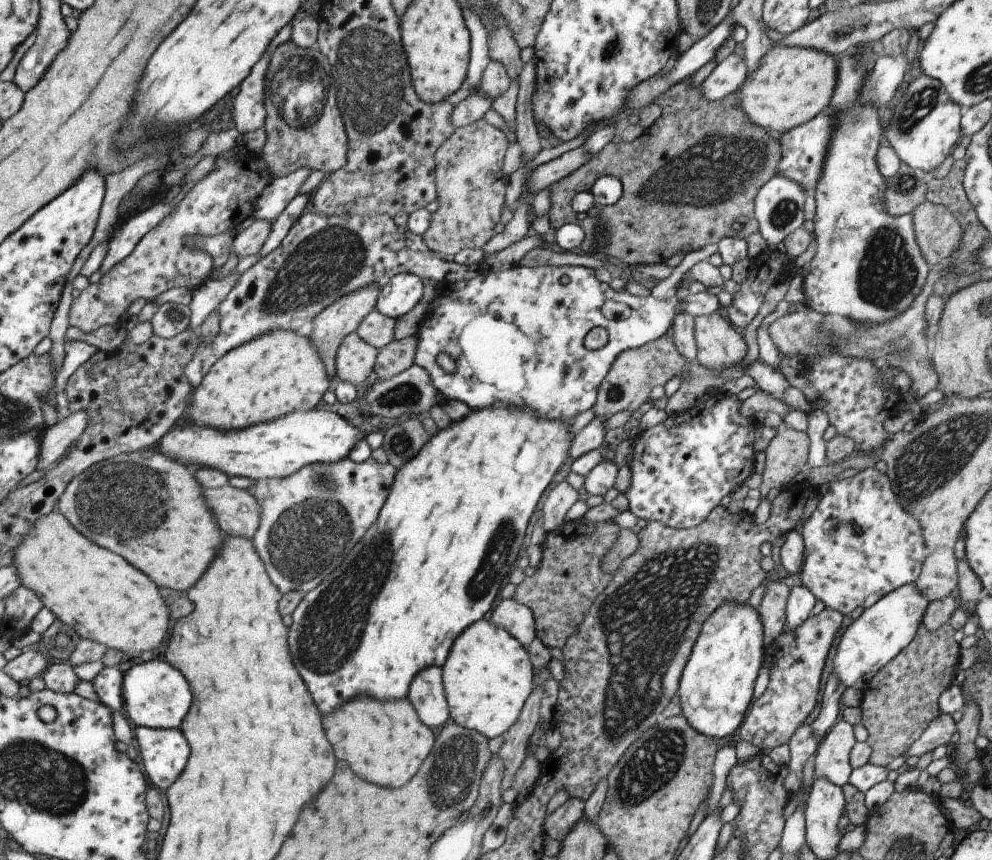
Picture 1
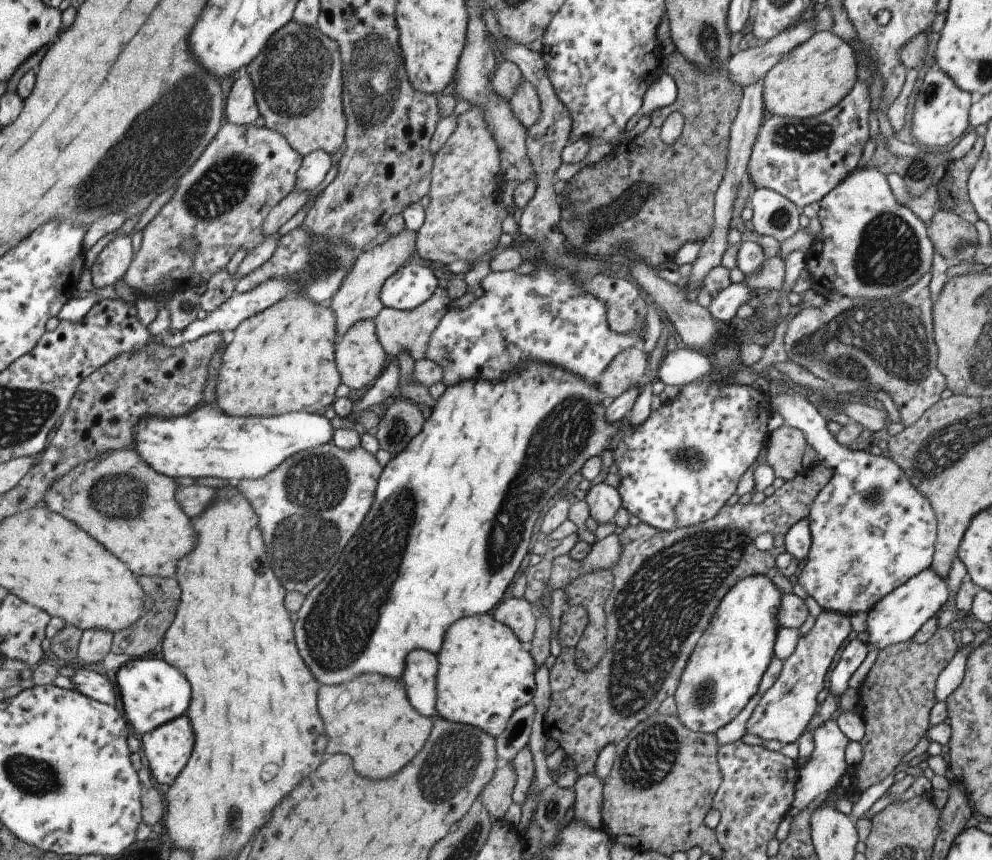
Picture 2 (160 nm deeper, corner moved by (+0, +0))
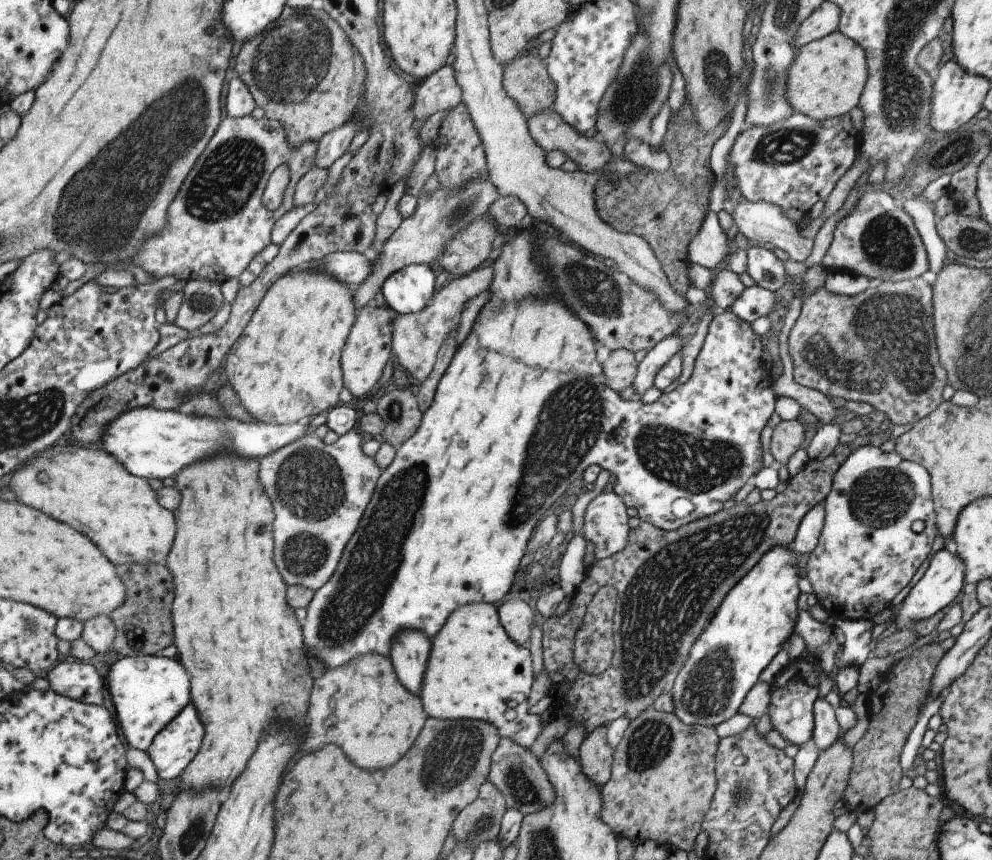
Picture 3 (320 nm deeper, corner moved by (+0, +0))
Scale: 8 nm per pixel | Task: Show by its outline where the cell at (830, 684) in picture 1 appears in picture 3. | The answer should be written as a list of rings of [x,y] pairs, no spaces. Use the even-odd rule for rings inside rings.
[[[834,619],[833,626],[841,636],[841,654],[837,664],[839,667],[855,665],[858,668],[864,660],[871,656],[874,643],[871,641],[871,629],[874,624],[867,620]]]

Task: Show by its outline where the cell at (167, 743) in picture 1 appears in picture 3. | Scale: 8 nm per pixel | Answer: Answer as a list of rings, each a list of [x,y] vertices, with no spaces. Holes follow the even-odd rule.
[[[189,704],[179,720],[170,722],[156,737],[149,756],[155,763],[159,774],[165,780],[173,780],[185,772],[191,760],[197,756],[205,738],[205,726],[199,712]]]

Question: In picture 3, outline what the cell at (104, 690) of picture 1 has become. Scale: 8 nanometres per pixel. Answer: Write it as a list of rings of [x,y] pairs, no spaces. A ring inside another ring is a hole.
[[[60,662],[47,674],[51,689],[64,697],[99,705],[105,702],[105,682],[99,670],[85,662]]]

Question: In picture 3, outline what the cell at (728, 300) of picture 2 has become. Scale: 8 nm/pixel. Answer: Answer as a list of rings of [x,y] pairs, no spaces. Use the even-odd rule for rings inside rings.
[[[759,285],[745,287],[729,310],[745,322],[752,323],[761,317],[766,317],[776,302],[775,294]]]

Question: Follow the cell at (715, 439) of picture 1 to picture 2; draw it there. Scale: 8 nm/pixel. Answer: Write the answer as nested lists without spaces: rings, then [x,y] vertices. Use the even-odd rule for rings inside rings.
[[[723,328],[723,332],[725,332],[725,342],[717,344],[709,352],[703,352],[710,357],[713,371],[700,379],[684,384],[670,401],[661,403],[656,410],[649,413],[643,423],[636,426],[629,425],[629,415],[625,416],[625,420],[607,422],[606,408],[601,406],[602,394],[597,384],[586,383],[580,376],[572,372],[563,372],[563,368],[559,368],[559,366],[523,364],[523,368],[517,368],[511,376],[507,376],[499,382],[497,380],[495,382],[460,380],[454,385],[444,387],[441,396],[432,406],[429,417],[422,422],[419,432],[407,441],[401,452],[391,456],[388,463],[381,469],[371,508],[366,512],[365,518],[355,534],[343,547],[340,557],[329,569],[322,582],[304,595],[303,602],[297,611],[297,620],[295,620],[295,644],[297,644],[299,656],[303,658],[305,666],[311,672],[315,672],[315,676],[319,676],[321,684],[341,684],[341,682],[347,682],[361,672],[399,678],[401,670],[403,670],[401,668],[403,656],[413,648],[423,648],[423,650],[435,654],[441,646],[443,632],[451,622],[455,622],[461,616],[489,612],[505,596],[503,592],[509,586],[509,582],[513,580],[513,576],[519,568],[519,562],[529,552],[533,524],[539,518],[541,510],[547,506],[551,496],[555,496],[555,493],[562,488],[563,484],[573,474],[581,470],[583,463],[588,458],[595,456],[600,458],[605,450],[611,451],[612,462],[615,462],[620,476],[619,498],[621,507],[641,522],[662,531],[672,531],[713,518],[725,504],[727,498],[735,492],[739,478],[753,464],[759,450],[765,446],[766,437],[769,433],[766,427],[767,418],[773,413],[765,392],[749,385],[731,384],[727,381],[731,374],[737,372],[737,370],[742,370],[741,364],[745,363],[743,355],[738,351],[738,338],[731,329]]]

